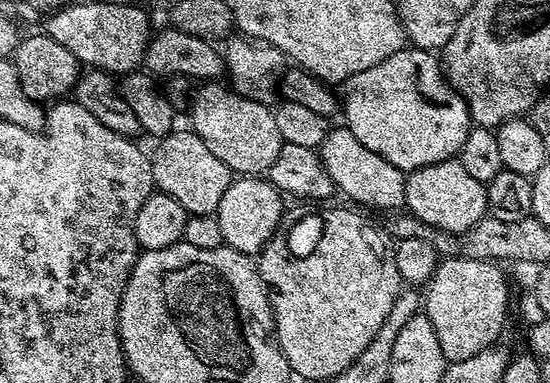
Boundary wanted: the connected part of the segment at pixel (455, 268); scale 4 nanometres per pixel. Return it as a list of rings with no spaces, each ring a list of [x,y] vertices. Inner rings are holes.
[[[448,257],[439,260],[436,271],[432,275],[432,279],[424,289],[424,315],[432,323],[432,327],[436,330],[436,340],[440,343],[440,351],[444,351],[447,362],[453,363],[460,359],[472,359],[472,355],[480,355],[480,351],[491,348],[495,344],[494,341],[502,333],[502,328],[506,325],[506,312],[512,309],[512,301],[510,305],[510,287],[506,283],[506,277],[502,274],[503,266],[493,261],[481,261],[480,259],[468,259],[467,257]]]

